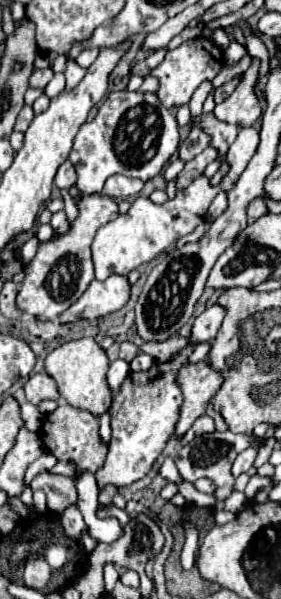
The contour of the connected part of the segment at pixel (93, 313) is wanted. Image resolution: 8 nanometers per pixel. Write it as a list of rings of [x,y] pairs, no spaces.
[[[112,275],[104,281],[92,281],[84,295],[60,315],[60,323],[78,319],[96,319],[122,309],[130,299],[130,283],[124,275]]]

